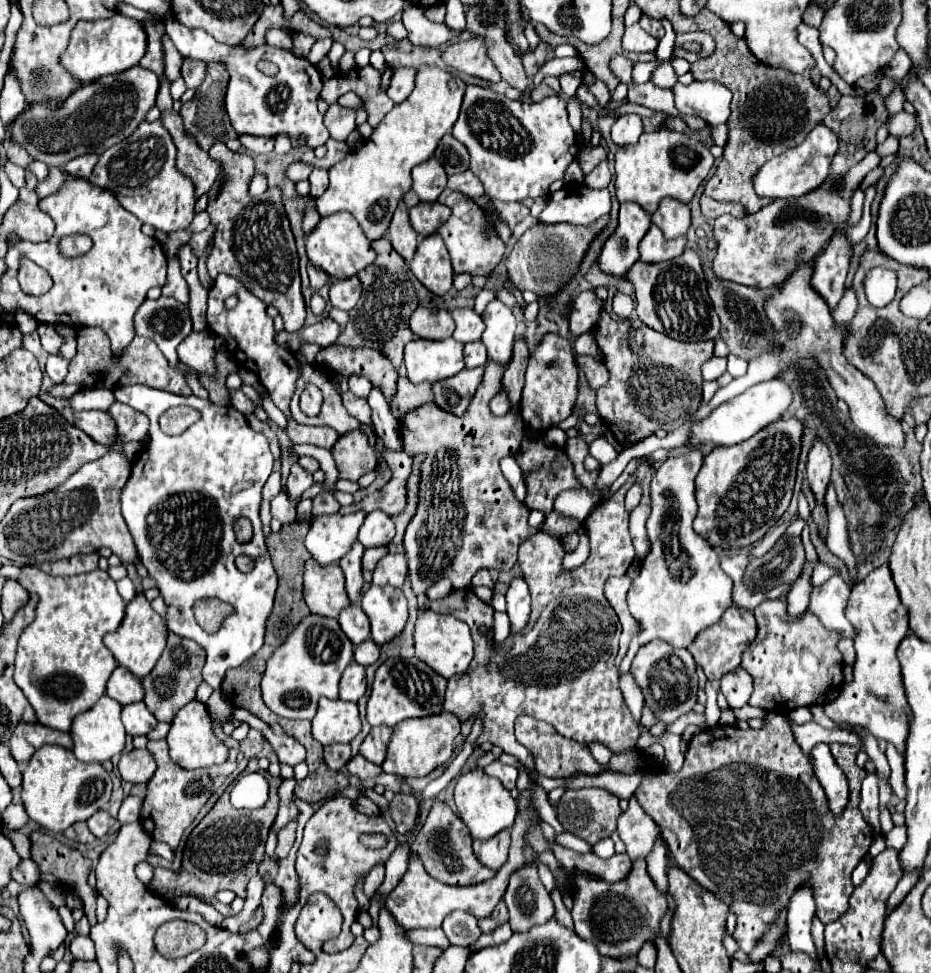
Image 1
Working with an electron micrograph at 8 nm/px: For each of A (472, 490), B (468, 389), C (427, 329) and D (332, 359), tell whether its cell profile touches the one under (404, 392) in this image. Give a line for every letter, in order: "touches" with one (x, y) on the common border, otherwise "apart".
A: touches (415, 407)
B: touches (432, 392)
C: apart
D: touches (396, 388)

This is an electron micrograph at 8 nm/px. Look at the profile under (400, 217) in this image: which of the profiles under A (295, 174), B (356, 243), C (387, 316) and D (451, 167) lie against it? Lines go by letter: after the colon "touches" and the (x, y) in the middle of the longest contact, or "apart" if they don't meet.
A: apart
B: apart
C: touches (396, 250)
D: apart

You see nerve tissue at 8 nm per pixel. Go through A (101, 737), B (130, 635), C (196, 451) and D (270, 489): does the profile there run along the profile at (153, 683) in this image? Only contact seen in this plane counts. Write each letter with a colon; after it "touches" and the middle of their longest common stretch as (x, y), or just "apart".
A: apart
B: touches (159, 657)
C: touches (197, 644)
D: apart

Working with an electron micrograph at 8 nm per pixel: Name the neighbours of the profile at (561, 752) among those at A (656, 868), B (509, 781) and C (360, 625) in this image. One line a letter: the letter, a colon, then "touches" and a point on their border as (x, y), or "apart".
A: touches (666, 845)
B: apart
C: apart

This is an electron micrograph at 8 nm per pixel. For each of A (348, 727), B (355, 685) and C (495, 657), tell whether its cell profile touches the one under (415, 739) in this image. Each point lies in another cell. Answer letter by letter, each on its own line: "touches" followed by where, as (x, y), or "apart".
A: apart
B: apart
C: touches (453, 714)

